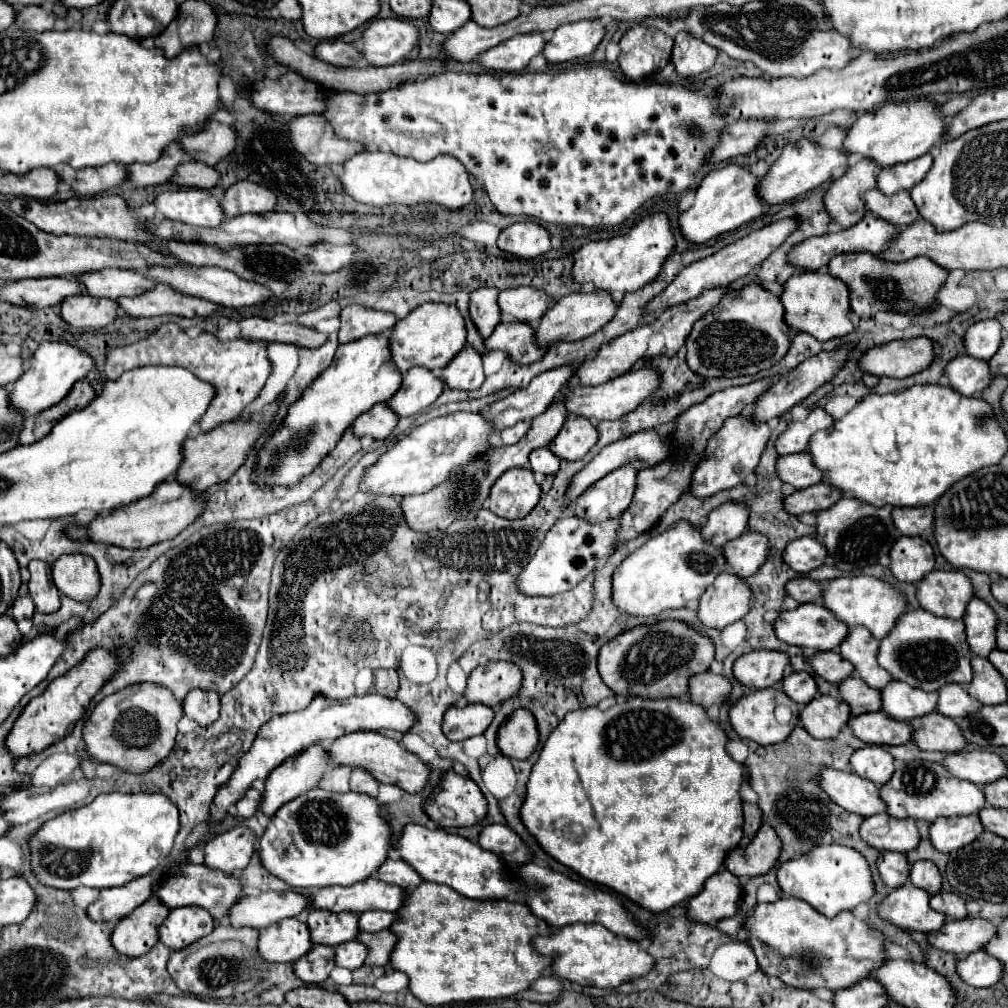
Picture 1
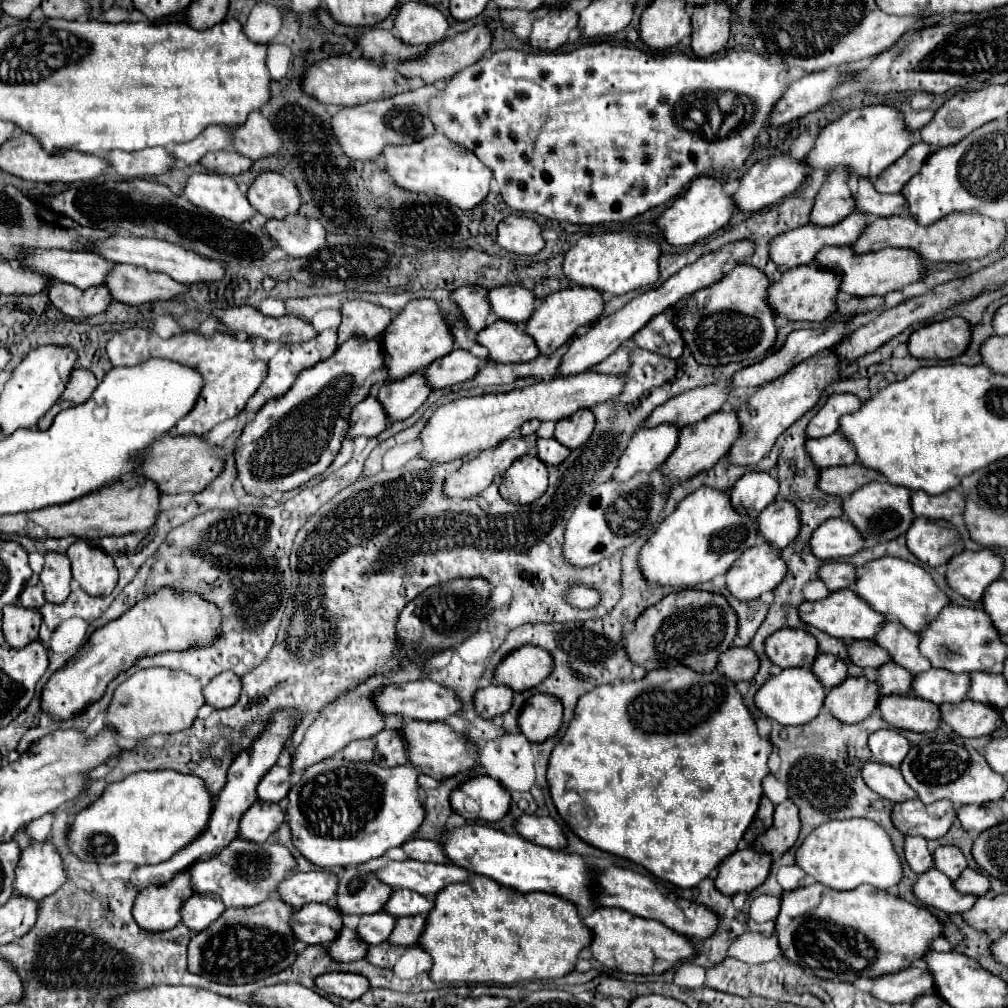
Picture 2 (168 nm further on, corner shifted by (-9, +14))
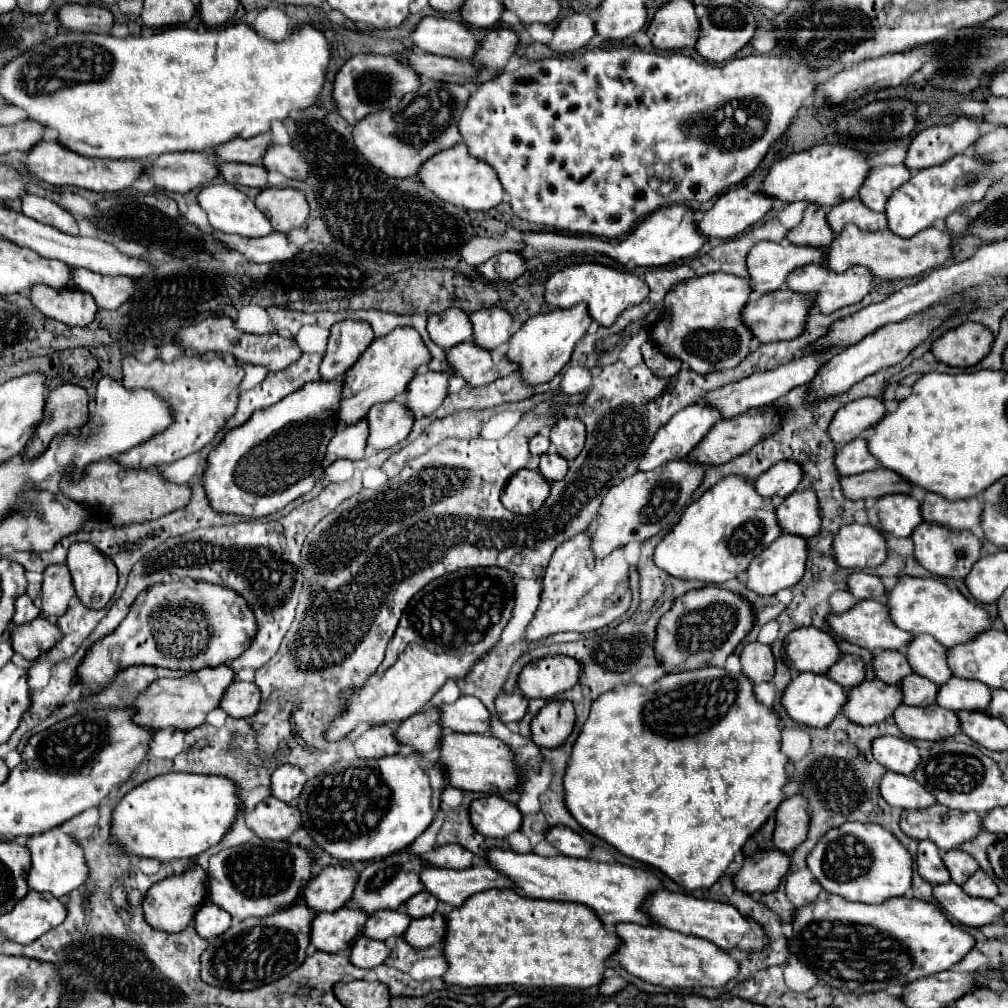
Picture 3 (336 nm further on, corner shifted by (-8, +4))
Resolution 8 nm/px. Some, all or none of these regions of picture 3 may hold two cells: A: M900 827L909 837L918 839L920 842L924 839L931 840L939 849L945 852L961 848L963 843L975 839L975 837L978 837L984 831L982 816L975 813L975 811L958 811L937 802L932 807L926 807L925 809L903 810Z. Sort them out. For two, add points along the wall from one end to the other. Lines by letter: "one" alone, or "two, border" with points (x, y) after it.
A: one

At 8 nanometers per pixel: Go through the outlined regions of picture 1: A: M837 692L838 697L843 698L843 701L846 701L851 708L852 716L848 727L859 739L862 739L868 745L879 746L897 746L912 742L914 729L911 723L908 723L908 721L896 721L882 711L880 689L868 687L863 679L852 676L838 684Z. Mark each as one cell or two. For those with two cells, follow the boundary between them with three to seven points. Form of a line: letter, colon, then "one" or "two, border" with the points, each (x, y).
A: two, border (881, 710), (863, 712), (852, 716)

